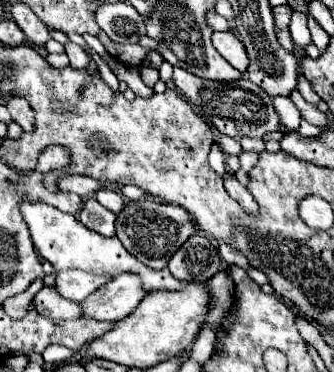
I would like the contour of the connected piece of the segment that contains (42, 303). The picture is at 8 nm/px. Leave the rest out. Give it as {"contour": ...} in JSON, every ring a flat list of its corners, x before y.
{"contour":[[43,286,41,292,37,292,37,296,33,298,33,302,43,316,49,316,53,320,75,320,77,316,83,316,79,302,63,298,55,288,49,286]]}

